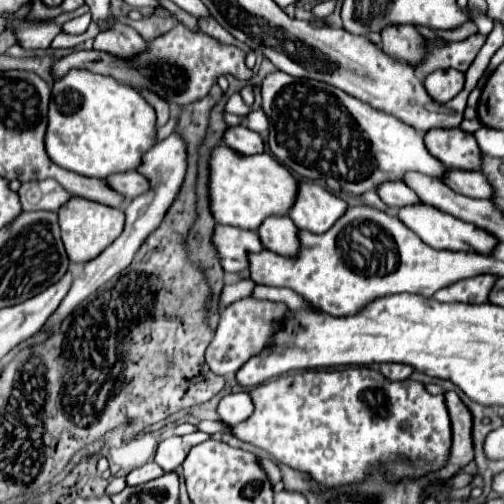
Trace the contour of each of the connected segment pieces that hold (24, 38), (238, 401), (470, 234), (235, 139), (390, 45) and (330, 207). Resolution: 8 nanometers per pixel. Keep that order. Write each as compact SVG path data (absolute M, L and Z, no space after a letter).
M21 24L15 34L23 48L47 48L61 32L59 24Z
M247 391L229 394L219 402L218 418L229 426L235 426L253 414L253 402Z
M415 204L415 206L405 206L399 210L399 220L411 228L425 244L429 244L431 248L437 248L437 250L463 250L463 252L477 252L477 254L491 254L491 250L495 250L495 246L499 244L499 240L477 228L475 224L467 224L451 214L445 214L429 204Z
M235 126L225 132L225 144L241 154L261 154L265 152L265 144L261 134L245 128L245 126Z
M411 24L403 26L385 26L381 32L381 48L395 58L401 58L405 62L417 64L425 54L425 42L421 34Z
M301 182L289 218L295 222L299 230L325 234L345 212L347 212L345 200L331 194L327 188L319 184Z

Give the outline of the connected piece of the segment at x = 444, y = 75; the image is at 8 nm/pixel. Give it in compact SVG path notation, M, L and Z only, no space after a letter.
M435 70L423 80L423 84L425 84L427 92L431 94L431 98L435 98L435 102L445 104L451 98L455 98L459 94L459 90L463 90L465 72L461 72L461 70Z

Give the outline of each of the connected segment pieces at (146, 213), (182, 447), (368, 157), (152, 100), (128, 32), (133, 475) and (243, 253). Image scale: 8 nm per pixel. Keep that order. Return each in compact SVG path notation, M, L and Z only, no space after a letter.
M173 132L169 138L157 142L155 148L149 150L149 152L143 156L143 164L141 164L139 172L149 178L151 190L149 190L147 194L141 194L139 198L131 200L131 204L129 204L127 210L125 210L127 220L125 220L125 230L123 230L123 234L121 234L111 246L107 246L97 258L93 258L93 260L89 260L89 262L85 264L83 276L79 276L79 278L75 280L75 284L71 286L71 290L67 292L67 296L61 300L59 308L57 308L57 310L51 314L51 318L45 322L45 326L41 328L41 332L53 334L53 332L55 332L55 326L61 326L63 318L67 318L67 314L71 314L71 310L75 310L75 306L79 306L79 302L87 300L99 286L103 286L103 284L109 282L115 274L119 274L121 270L125 270L125 268L131 264L133 256L137 254L139 246L145 242L147 234L151 234L151 232L159 226L159 222L163 220L163 214L165 214L167 208L173 204L173 200L175 200L175 196L177 196L177 192L179 192L179 188L181 188L181 184L183 184L185 172L187 172L187 142L183 140L183 136L177 134L177 132Z
M195 432L195 434L187 434L187 436L173 436L173 438L165 438L155 454L155 462L165 470L171 472L175 468L179 468L187 456L187 452L191 450L191 446L208 440L210 434L205 432Z
M283 72L269 74L263 84L263 108L269 118L269 148L297 178L335 178L351 194L375 190L383 182L401 182L403 174L419 172L443 180L447 166L425 148L423 134L391 114L371 108L347 92Z
M139 90L139 92L155 108L155 112L157 112L157 126L163 126L169 120L169 104L165 100L161 100L157 94L151 94L151 92L145 92L145 90Z
M113 22L113 26L101 30L101 34L97 34L93 48L95 50L103 50L109 52L113 56L121 56L121 58L131 58L135 52L143 50L145 40L141 38L141 34L121 22Z
M147 462L147 464L135 468L133 472L129 472L125 480L127 480L127 486L139 486L139 484L145 484L149 480L155 480L161 474L165 474L165 472L155 462Z
M217 226L213 234L213 242L217 246L217 252L221 256L221 264L225 272L239 274L247 268L247 258L251 254L257 254L263 250L263 244L257 238L257 232L251 230L241 230L233 226Z

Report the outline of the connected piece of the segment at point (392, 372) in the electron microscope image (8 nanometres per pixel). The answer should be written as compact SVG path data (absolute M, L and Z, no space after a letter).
M381 364L381 374L385 378L389 378L391 382L399 382L409 378L413 372L411 366L403 366L403 364Z

